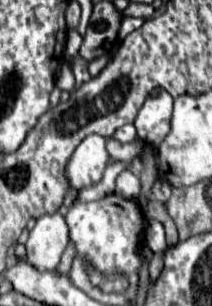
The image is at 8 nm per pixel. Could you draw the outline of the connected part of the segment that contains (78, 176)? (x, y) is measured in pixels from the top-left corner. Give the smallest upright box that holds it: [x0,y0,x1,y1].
[67,136,109,188]

